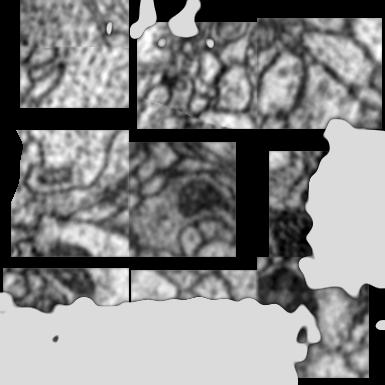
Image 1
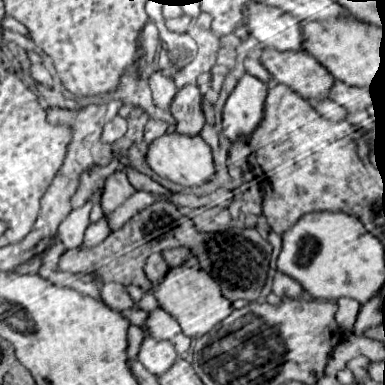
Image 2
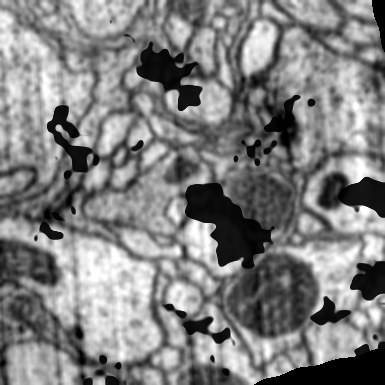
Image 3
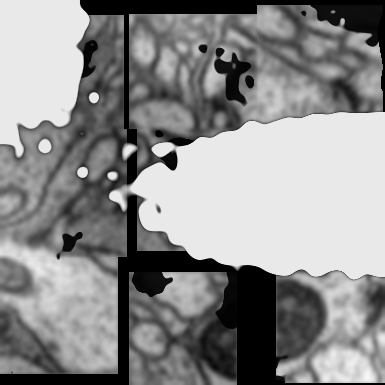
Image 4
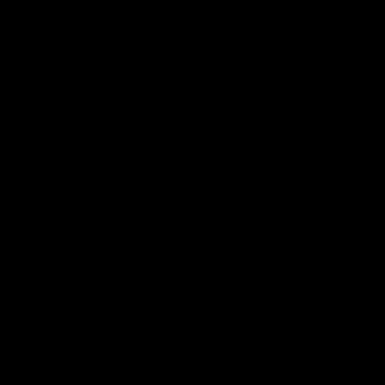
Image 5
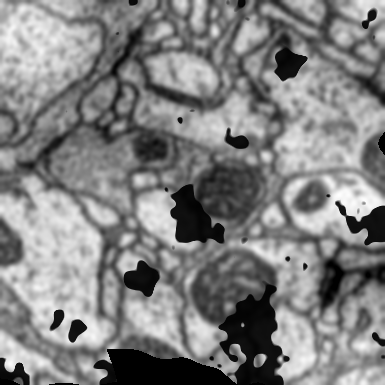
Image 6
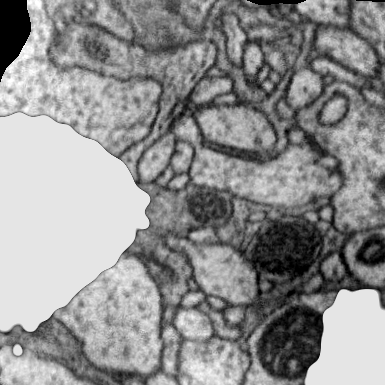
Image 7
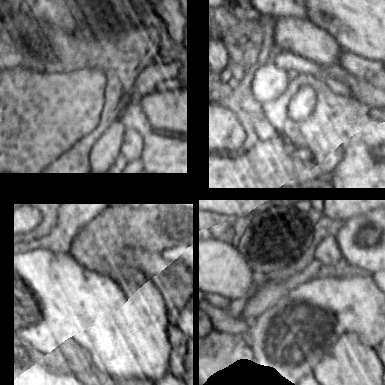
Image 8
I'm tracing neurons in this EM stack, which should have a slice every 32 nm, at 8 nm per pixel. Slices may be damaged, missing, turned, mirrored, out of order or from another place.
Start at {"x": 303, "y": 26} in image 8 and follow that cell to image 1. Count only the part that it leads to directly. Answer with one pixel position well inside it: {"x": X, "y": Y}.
{"x": 339, "y": 53}

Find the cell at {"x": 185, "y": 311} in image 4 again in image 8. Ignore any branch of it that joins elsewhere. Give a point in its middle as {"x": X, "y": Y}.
{"x": 212, "y": 267}

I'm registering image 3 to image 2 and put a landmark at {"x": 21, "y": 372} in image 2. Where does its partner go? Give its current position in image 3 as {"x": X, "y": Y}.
{"x": 50, "y": 322}

